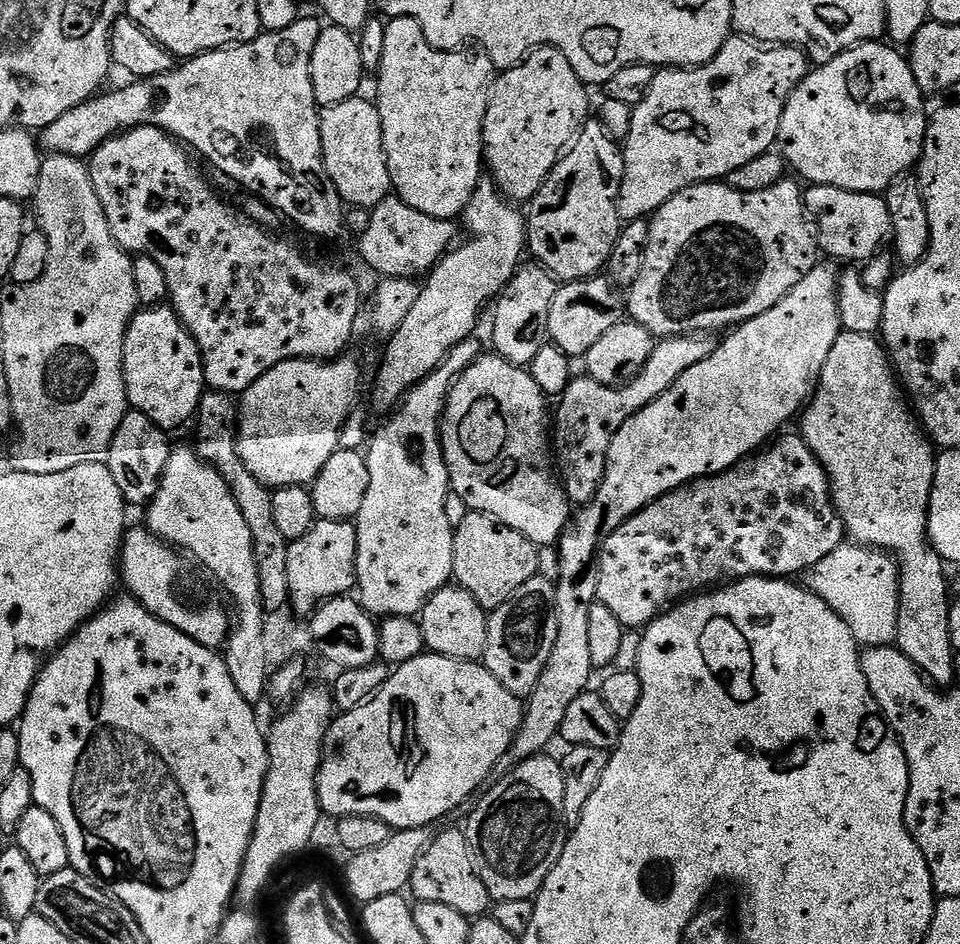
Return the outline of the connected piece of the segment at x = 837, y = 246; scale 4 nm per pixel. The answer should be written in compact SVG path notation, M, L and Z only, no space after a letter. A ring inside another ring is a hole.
M814 184L804 192L804 206L818 221L820 247L833 261L860 260L867 262L877 255L880 243L892 234L892 219L883 195L855 192L829 184Z

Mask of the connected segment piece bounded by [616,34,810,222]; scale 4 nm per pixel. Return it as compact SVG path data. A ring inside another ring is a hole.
M743 34L729 35L728 41L714 54L712 60L690 68L670 68L665 67L657 71L656 77L650 82L650 86L639 97L638 103L632 109L632 118L627 121L628 141L623 141L622 151L624 153L624 181L620 187L620 197L616 200L616 209L620 211L620 219L624 222L631 220L643 220L651 217L663 206L674 194L678 194L682 189L689 188L692 184L703 184L705 182L716 182L721 178L727 178L738 166L746 166L753 158L758 158L758 154L766 154L777 147L780 138L780 123L782 122L782 110L786 110L786 102L790 94L794 91L808 75L810 71L810 61L808 53L803 47L795 44L766 44L759 40L753 40L751 36Z

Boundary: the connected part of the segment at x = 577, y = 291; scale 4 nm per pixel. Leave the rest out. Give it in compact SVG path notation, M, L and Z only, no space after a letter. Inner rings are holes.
M597 274L587 279L564 282L557 287L556 297L550 306L548 340L556 344L570 358L587 357L590 346L610 330L610 326L621 323L626 312L626 300L612 289L613 281L607 275Z

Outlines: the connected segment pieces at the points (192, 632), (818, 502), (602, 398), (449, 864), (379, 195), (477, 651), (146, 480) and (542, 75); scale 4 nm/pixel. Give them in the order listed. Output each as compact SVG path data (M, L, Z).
M129 527L125 531L124 544L120 547L118 572L123 587L125 584L129 588L125 589L139 600L140 605L162 622L174 626L194 642L213 650L219 649L227 641L230 631L229 613L227 616L223 606L204 593L205 577L197 571L193 561L182 554L181 549L167 544L149 532L147 527Z
M803 435L784 436L773 439L768 447L751 458L745 458L735 468L719 474L709 474L690 484L677 488L674 492L668 492L659 500L647 504L641 512L625 520L622 526L618 526L613 532L605 535L598 553L598 567L600 569L600 585L598 586L597 601L610 610L624 624L625 629L640 630L652 623L657 616L668 611L681 598L691 598L713 586L727 586L736 583L737 580L747 580L751 576L766 576L769 578L796 578L806 571L814 562L822 562L830 550L845 543L846 533L840 513L836 511L832 503L832 485L828 483L828 469L821 464L819 457L812 451L811 445L804 440Z
M685 334L683 336L669 336L661 339L653 347L650 358L645 366L631 380L623 381L619 386L614 384L603 384L598 380L593 380L591 376L585 374L573 378L566 386L566 390L558 398L557 406L554 408L554 460L558 465L559 475L562 477L565 492L573 505L583 506L592 499L592 495L598 490L598 486L604 477L606 462L608 461L608 451L610 442L614 434L633 414L645 404L654 402L660 397L671 384L676 381L683 372L690 366L694 366L709 356L716 349L717 337L712 334Z
M463 831L440 832L435 842L416 859L410 885L411 899L421 904L450 906L458 914L469 918L480 918L490 908L490 897L482 878L478 878L472 855L468 849L468 838Z
M353 98L329 104L321 111L322 154L326 174L334 182L345 205L371 210L392 192L392 179L386 162L380 112L371 99Z
M449 586L435 592L420 612L418 623L424 635L424 647L429 653L469 662L483 657L488 616L485 608L478 606L478 602L474 602L464 588Z
M135 410L125 412L111 444L106 449L106 463L110 474L114 474L114 482L118 482L118 490L122 490L129 505L144 506L154 498L160 485L160 476L168 461L168 436L169 433L159 428L150 418L146 418L146 414Z
M541 46L531 49L530 55L523 62L514 68L505 68L493 79L491 89L488 93L488 105L486 106L486 118L484 119L484 163L487 171L494 177L497 185L502 189L505 196L513 202L531 201L536 191L546 182L548 175L554 170L554 166L560 161L562 153L571 145L574 137L579 133L582 125L589 119L588 113L588 92L583 80L574 74L574 66L566 62L566 54L554 46Z

